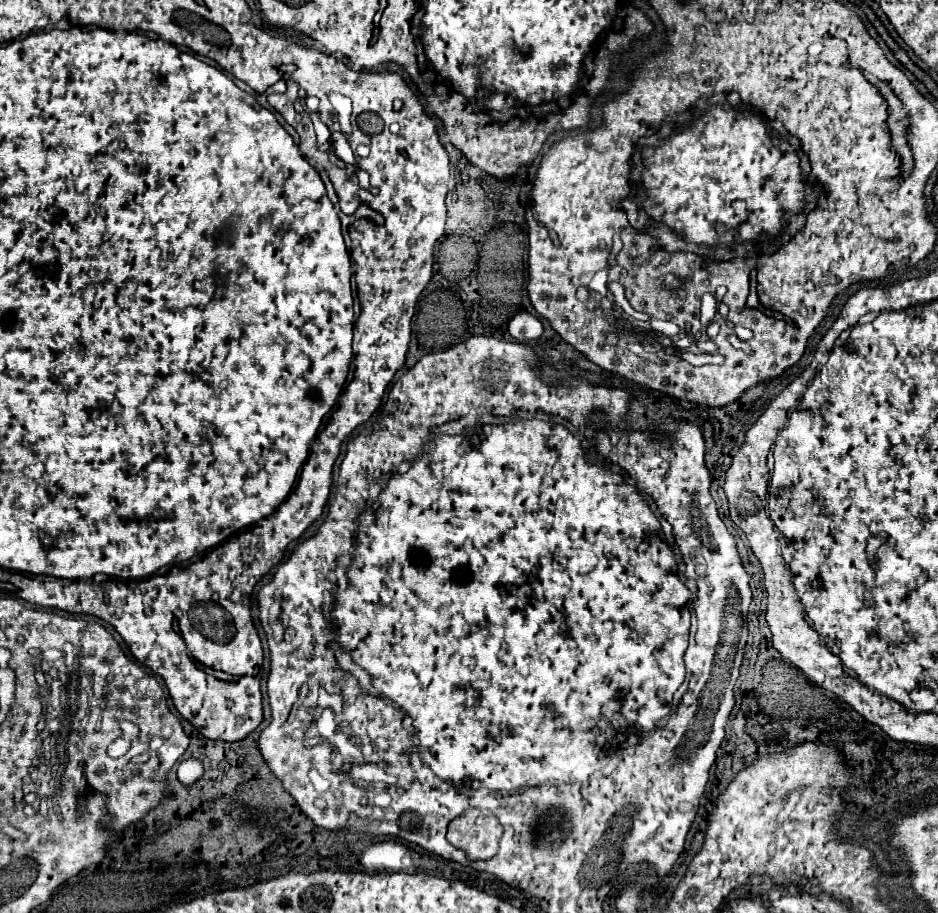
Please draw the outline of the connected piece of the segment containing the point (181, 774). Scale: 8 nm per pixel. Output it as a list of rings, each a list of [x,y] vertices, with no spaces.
[[[184,760],[184,762],[180,762],[180,766],[178,766],[178,780],[182,782],[182,784],[192,784],[192,782],[196,782],[200,776],[204,774],[204,766],[202,766],[202,762],[200,760]]]

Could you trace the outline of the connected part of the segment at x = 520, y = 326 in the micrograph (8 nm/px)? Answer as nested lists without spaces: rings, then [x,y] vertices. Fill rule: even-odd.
[[[520,312],[520,314],[516,314],[510,320],[508,332],[518,342],[530,342],[530,340],[540,338],[540,334],[542,334],[542,322],[540,322],[540,318],[532,316],[528,312]]]

